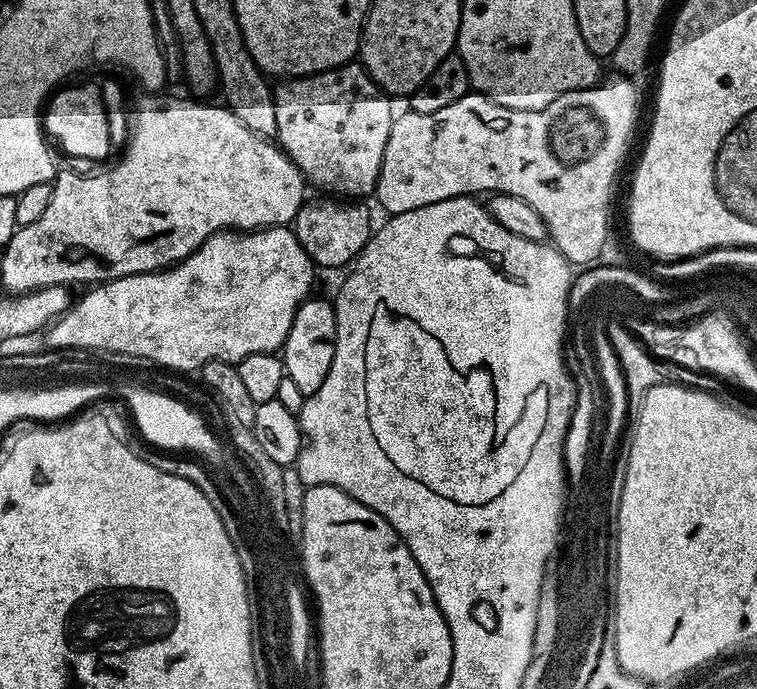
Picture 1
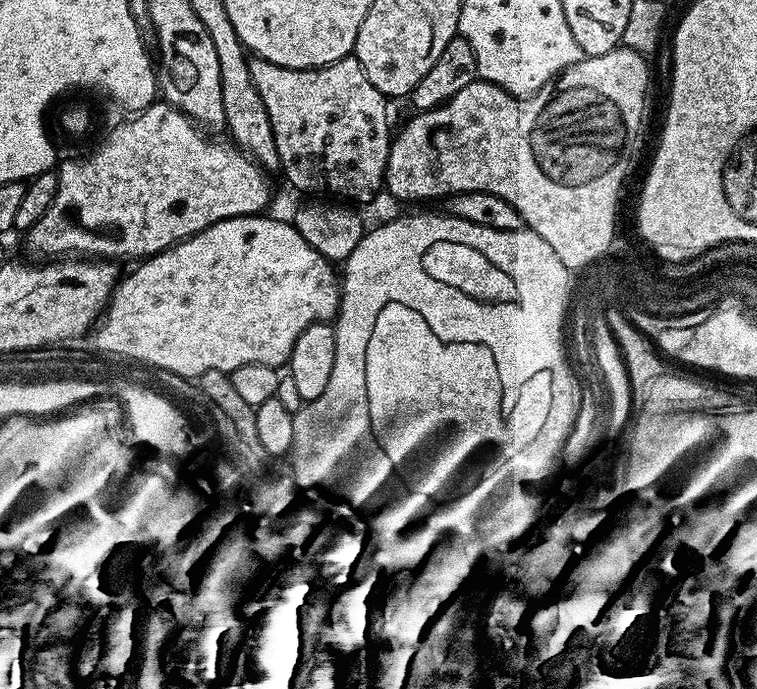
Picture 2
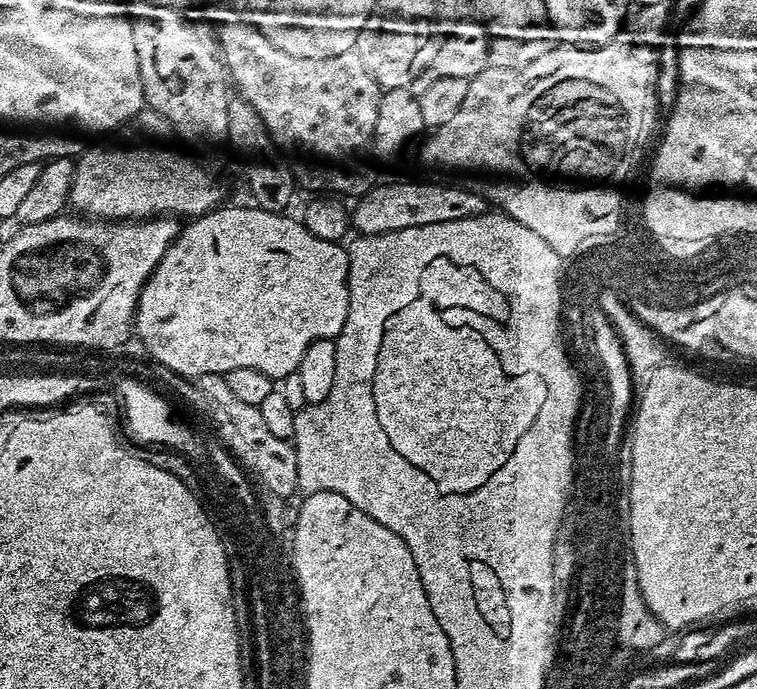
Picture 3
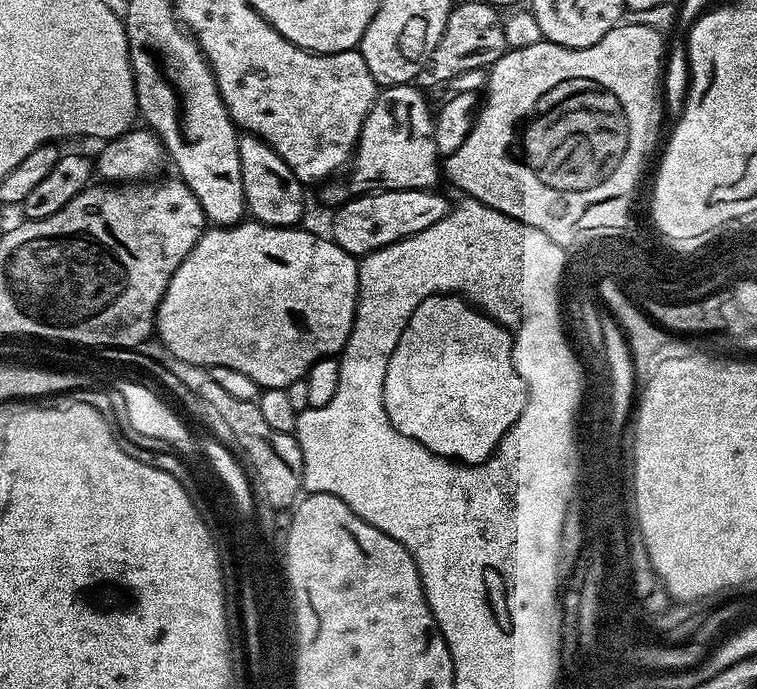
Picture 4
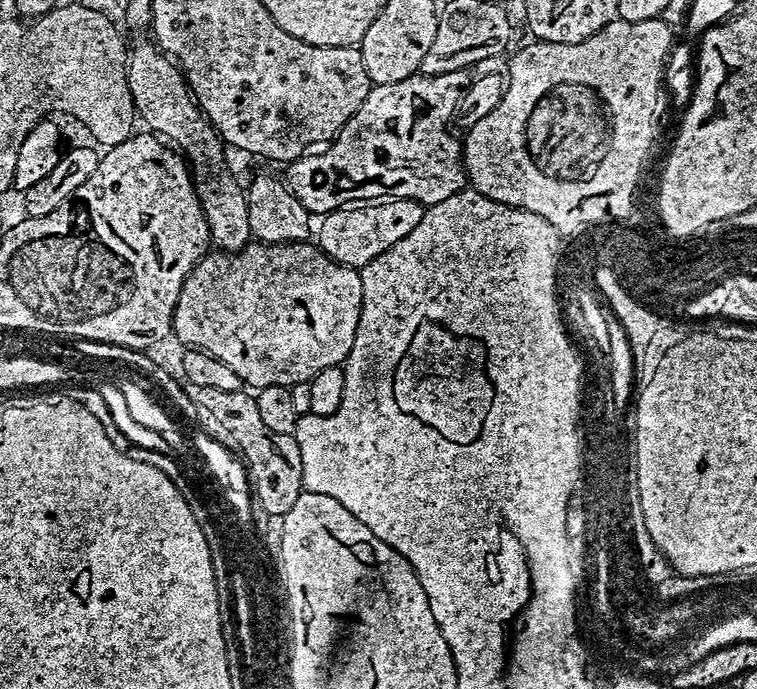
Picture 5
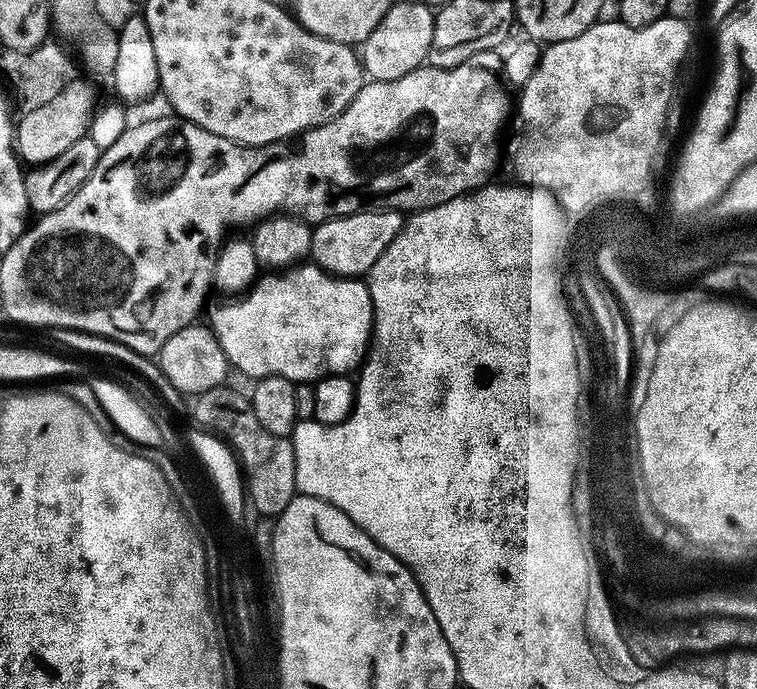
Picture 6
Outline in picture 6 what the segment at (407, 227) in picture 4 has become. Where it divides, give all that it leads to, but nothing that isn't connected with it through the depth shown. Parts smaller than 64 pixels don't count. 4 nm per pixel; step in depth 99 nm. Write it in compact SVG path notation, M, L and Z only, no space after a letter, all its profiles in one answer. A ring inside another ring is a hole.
M365 210L319 221L312 230L311 259L325 273L341 278L363 277L378 262L382 250L394 242L405 223L405 217L396 210Z

